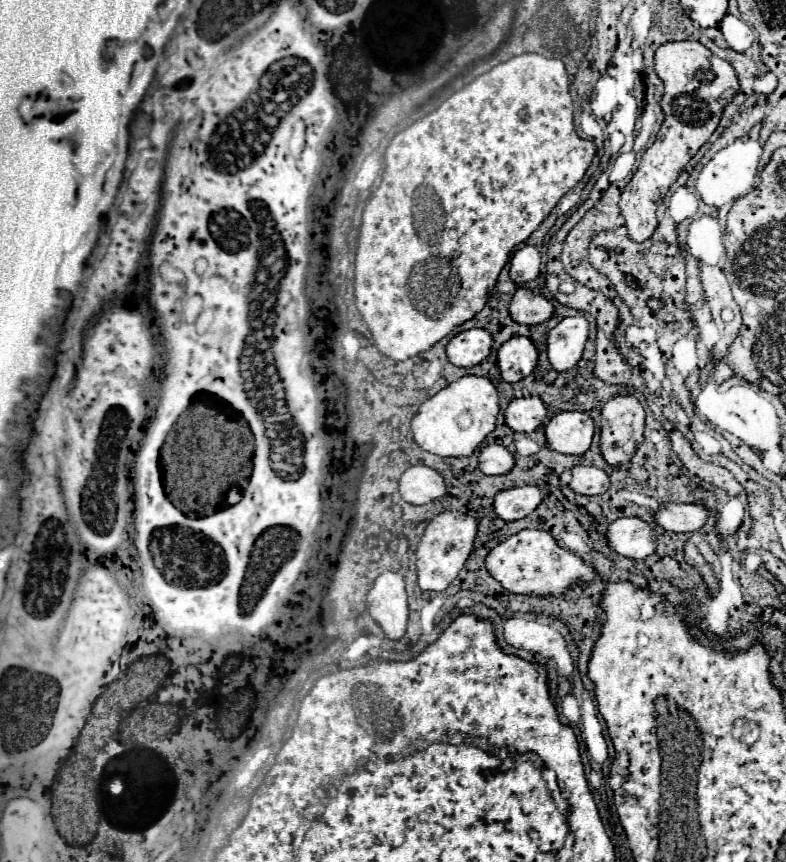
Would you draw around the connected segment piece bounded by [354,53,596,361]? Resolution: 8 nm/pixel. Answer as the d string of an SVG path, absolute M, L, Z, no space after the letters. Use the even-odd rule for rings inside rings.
M524 53L518 57L512 57L506 63L500 63L492 67L488 73L476 77L472 83L468 83L464 89L456 91L452 97L448 97L438 109L422 117L420 121L412 123L410 127L402 129L388 145L386 149L386 169L380 187L372 193L372 197L366 203L364 215L362 215L362 227L360 227L360 239L358 239L358 251L356 251L356 305L362 313L366 325L372 331L372 337L378 345L378 349L396 361L406 361L414 355L420 355L428 351L434 343L450 335L458 325L470 321L476 313L480 313L488 301L488 295L492 293L496 279L502 271L502 267L508 261L510 251L524 243L532 231L540 227L544 217L550 215L550 211L556 207L556 203L584 177L588 165L594 159L596 147L592 141L580 139L574 131L572 123L572 97L568 93L568 73L564 69L564 63L560 59L548 59L536 53Z

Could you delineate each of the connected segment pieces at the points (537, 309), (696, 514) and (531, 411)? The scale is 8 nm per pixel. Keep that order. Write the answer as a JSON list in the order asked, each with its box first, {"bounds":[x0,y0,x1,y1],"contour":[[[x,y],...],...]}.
[{"bounds":[510,287,554,325],"contour":[[[528,287],[514,293],[510,303],[510,317],[522,325],[538,325],[554,315],[554,305],[542,295]]]},{"bounds":[656,503,708,533],"contour":[[[664,503],[656,511],[658,525],[674,533],[700,531],[706,525],[706,519],[708,519],[708,509],[698,503],[688,503],[688,505]]]},{"bounds":[506,397,546,433],"contour":[[[540,397],[514,399],[506,409],[506,425],[516,433],[532,433],[542,427],[546,419],[546,405]]]}]

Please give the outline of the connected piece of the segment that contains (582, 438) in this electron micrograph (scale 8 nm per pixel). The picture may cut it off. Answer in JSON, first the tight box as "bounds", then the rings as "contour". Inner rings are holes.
{"bounds":[544,411,594,455],"contour":[[[562,411],[544,427],[548,447],[566,455],[584,455],[594,437],[594,421],[588,413]]]}

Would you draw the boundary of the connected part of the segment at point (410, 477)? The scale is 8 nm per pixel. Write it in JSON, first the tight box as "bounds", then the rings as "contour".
{"bounds":[400,467,446,505],"contour":[[[410,467],[400,477],[400,495],[412,505],[426,505],[446,497],[446,483],[442,475],[430,467]]]}

